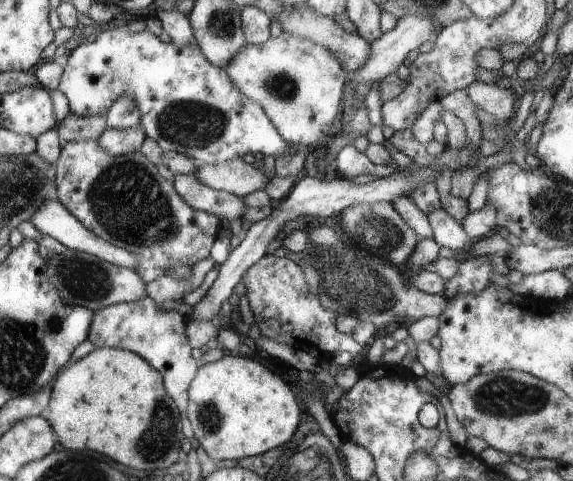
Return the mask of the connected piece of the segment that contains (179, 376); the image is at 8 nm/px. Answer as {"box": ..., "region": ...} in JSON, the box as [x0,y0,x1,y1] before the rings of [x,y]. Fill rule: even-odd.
{"box":[89,296,200,441],"region":[[[148,296],[136,303],[117,303],[97,309],[93,312],[89,340],[96,347],[128,350],[141,355],[144,360],[149,360],[149,363],[161,372],[165,389],[178,405],[178,411],[184,420],[184,433],[193,441],[191,424],[187,422],[189,389],[197,370],[200,369],[200,363],[190,353],[192,348],[185,332],[187,322],[187,318],[178,310],[160,309],[156,301]]]}

